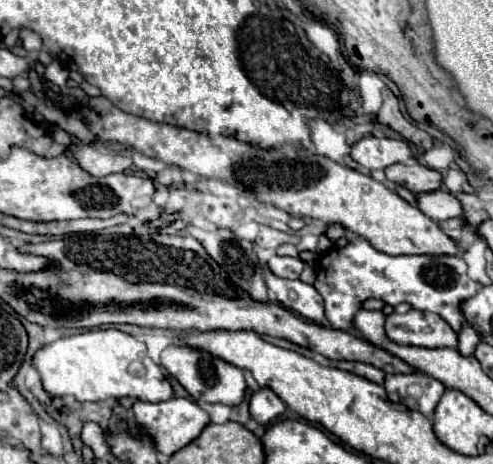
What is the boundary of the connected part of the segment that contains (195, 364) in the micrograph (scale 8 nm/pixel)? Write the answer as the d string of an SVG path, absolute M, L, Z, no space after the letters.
M173 343L161 353L161 367L167 369L185 387L185 391L195 401L221 403L221 405L235 407L245 399L247 383L245 383L243 371L239 367L235 367L235 365L229 365L229 363L225 363L221 359L215 359L209 353L201 353L201 351L195 351L195 349Z

